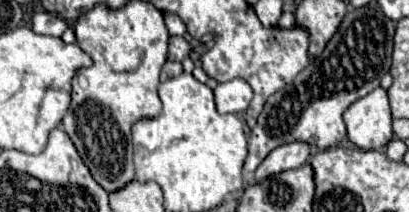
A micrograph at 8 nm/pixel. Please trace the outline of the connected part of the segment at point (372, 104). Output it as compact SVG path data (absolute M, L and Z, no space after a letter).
M375 88L365 98L353 102L343 114L347 126L347 138L363 150L379 150L391 138L391 108L387 102L387 92Z

